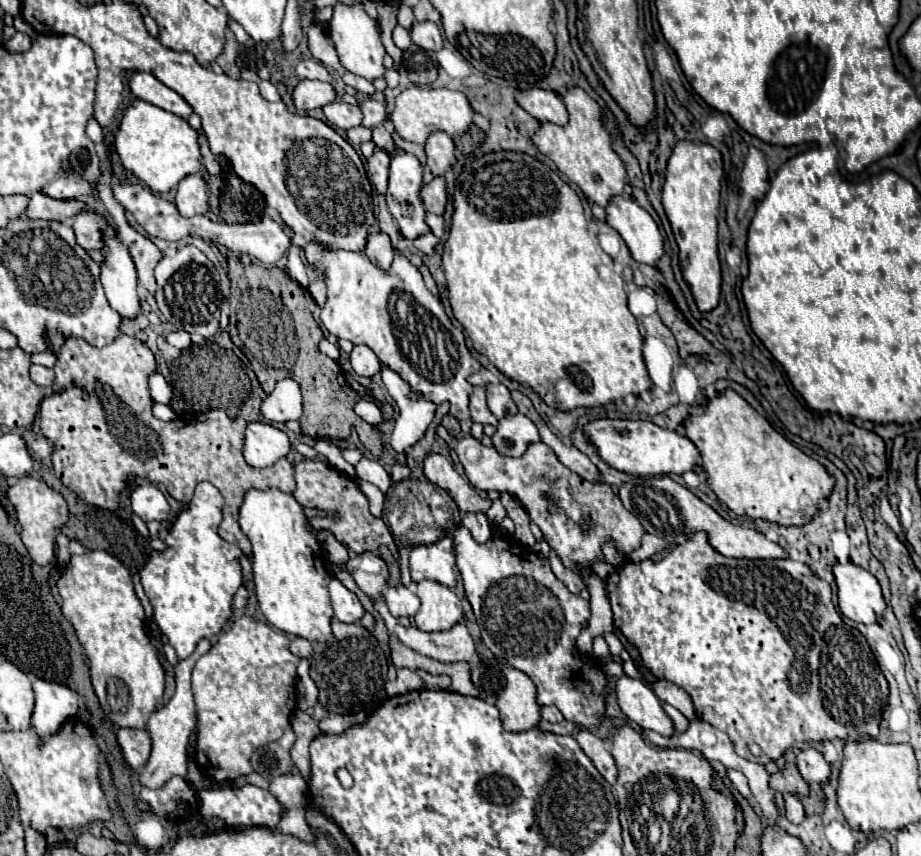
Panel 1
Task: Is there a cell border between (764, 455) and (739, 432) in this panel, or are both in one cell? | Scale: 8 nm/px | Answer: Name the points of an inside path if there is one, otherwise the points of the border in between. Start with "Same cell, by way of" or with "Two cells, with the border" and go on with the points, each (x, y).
Same cell, by way of (752, 445)

